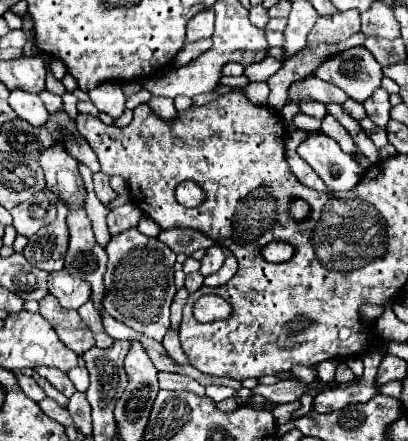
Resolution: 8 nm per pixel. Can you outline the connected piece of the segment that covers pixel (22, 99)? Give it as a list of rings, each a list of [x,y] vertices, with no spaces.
[[[11,91],[9,105],[19,115],[19,119],[31,123],[33,127],[43,127],[49,119],[49,113],[43,107],[39,95],[31,95],[27,91]]]

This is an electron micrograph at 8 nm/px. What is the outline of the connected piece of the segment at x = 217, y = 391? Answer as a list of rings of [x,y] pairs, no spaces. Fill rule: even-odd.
[[[206,387],[205,395],[211,397],[211,399],[215,399],[219,403],[219,401],[223,401],[227,397],[233,397],[235,391],[229,387]]]

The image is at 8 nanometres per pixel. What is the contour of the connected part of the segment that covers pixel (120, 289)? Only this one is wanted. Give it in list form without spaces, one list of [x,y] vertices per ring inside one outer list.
[[[137,229],[113,235],[105,245],[105,251],[109,255],[109,263],[105,273],[103,309],[133,331],[161,343],[169,331],[169,305],[177,291],[173,283],[175,253],[159,239],[147,237]]]

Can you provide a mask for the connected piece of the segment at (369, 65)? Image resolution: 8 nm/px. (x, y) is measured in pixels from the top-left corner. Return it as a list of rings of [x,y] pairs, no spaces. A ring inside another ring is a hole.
[[[355,47],[343,55],[335,55],[333,59],[325,61],[315,75],[341,87],[359,103],[365,103],[381,87],[383,79],[377,59],[365,47]]]

